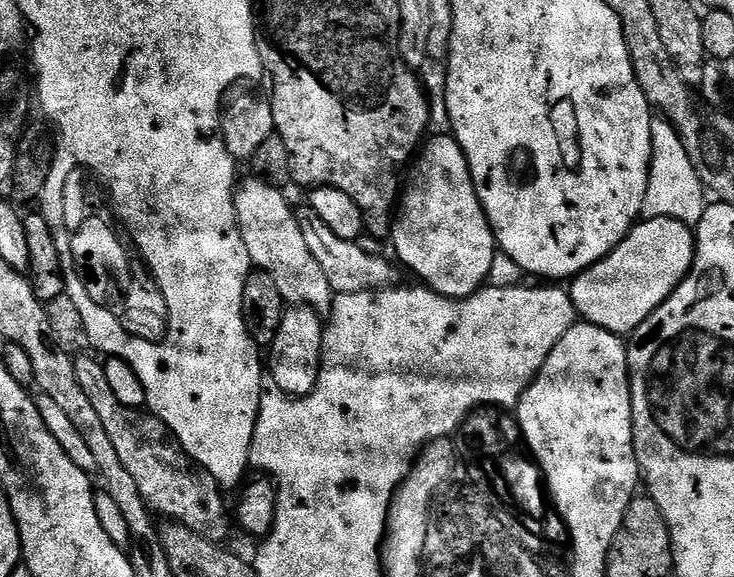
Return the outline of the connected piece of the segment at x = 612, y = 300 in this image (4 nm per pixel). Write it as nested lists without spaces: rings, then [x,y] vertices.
[[[656,217],[653,220],[641,219],[628,231],[626,239],[610,254],[606,254],[594,266],[578,273],[570,281],[570,295],[576,307],[577,317],[581,321],[610,330],[614,335],[624,338],[633,332],[678,285],[684,281],[686,274],[696,260],[696,238],[691,227],[673,217]]]

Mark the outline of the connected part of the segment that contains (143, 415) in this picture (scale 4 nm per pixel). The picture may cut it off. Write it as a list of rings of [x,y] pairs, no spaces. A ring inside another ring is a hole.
[[[92,356],[75,357],[74,375],[78,377],[84,393],[90,397],[94,410],[102,417],[106,434],[110,434],[110,442],[114,442],[114,451],[118,458],[122,458],[122,466],[130,470],[134,482],[138,482],[138,490],[149,509],[157,517],[168,516],[164,518],[171,518],[208,540],[224,542],[228,536],[228,512],[220,497],[220,483],[188,457],[171,430],[158,417],[147,410],[122,406],[122,402],[114,398],[103,363]]]

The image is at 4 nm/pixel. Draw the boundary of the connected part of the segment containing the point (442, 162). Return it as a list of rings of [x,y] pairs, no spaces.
[[[445,132],[425,141],[411,168],[407,173],[408,180],[406,176],[402,184],[390,233],[390,241],[396,247],[395,259],[401,265],[404,263],[414,275],[421,276],[424,279],[421,281],[440,296],[463,298],[479,292],[488,279],[490,262],[498,251],[498,245],[480,205],[465,152],[458,146],[456,138]]]

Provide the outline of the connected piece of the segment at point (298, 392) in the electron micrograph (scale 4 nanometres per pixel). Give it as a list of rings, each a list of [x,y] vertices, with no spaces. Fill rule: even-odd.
[[[292,306],[285,311],[282,322],[278,326],[278,334],[274,334],[272,347],[266,352],[266,372],[287,396],[308,396],[318,382],[320,373],[320,355],[323,354],[322,342],[324,341],[325,321],[321,313],[307,306]]]

